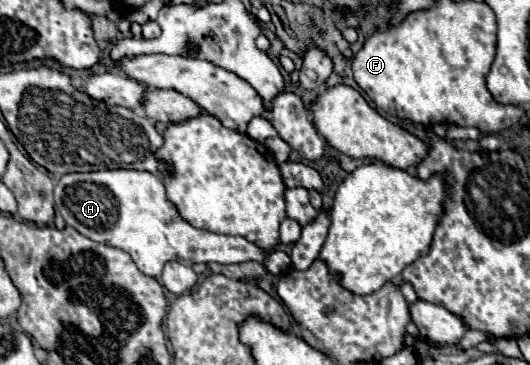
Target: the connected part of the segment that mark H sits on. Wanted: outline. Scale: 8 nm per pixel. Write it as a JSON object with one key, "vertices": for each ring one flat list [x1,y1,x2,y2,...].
{"vertices":[[101,170,87,174,65,174,55,186,55,206,63,220,83,236,125,250,145,276,161,278,161,270,167,262,177,260,183,264,193,262,219,262,239,264,259,260,275,276,285,274,291,268,291,258,285,252,265,254,261,248,245,240,243,236,223,236,207,230,193,228,181,220,179,212,165,196,161,176,139,170]]}

